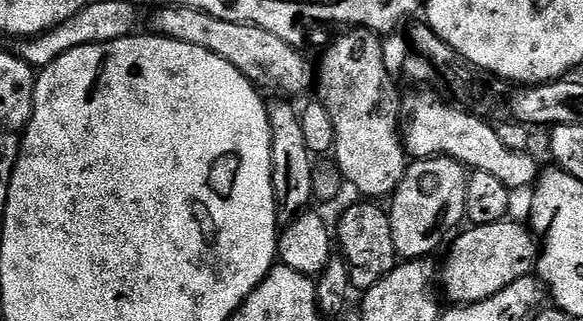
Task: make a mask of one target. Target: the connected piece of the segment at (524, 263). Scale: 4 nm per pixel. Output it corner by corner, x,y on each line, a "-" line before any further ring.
513,219
497,221
491,225
475,225
467,228
467,233
459,232
453,238
454,246
446,262
440,265
440,285
446,288
446,297
450,303
480,303
496,295
496,291
504,291
504,287
535,272
540,245
537,240
534,242
535,234
525,224
522,225
517,225

